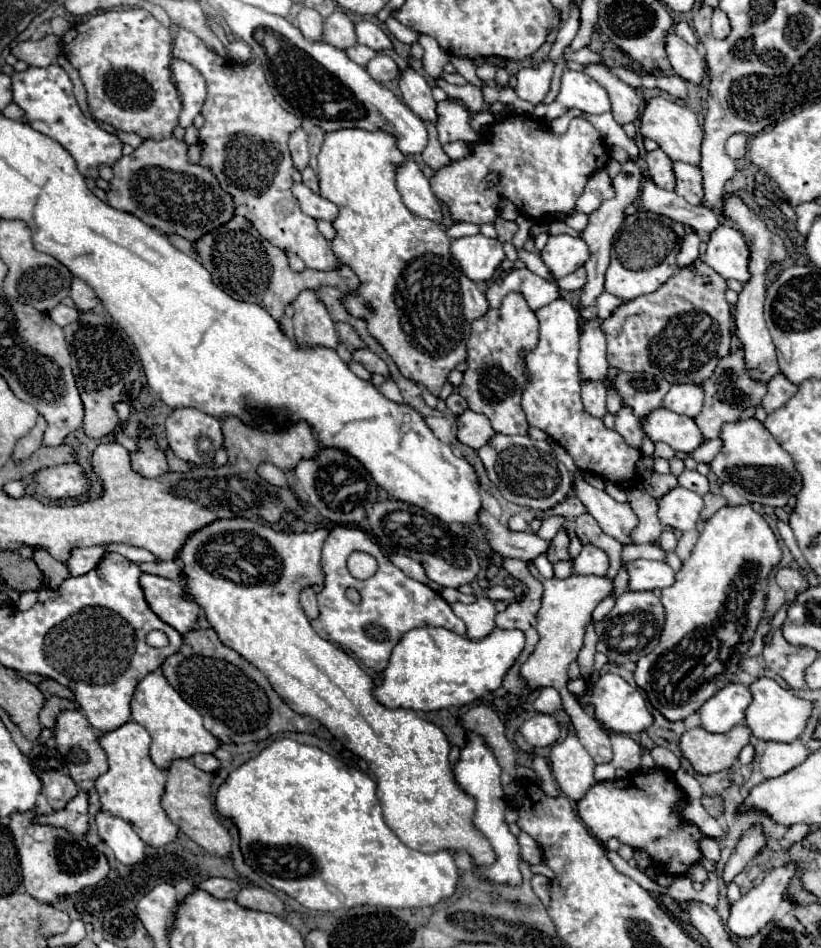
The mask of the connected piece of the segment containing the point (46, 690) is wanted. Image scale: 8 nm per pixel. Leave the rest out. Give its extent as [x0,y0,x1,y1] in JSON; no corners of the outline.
[39,679,73,699]

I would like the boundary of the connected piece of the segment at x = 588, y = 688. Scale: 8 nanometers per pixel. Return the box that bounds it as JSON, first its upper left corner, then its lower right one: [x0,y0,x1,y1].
[575,673,653,735]

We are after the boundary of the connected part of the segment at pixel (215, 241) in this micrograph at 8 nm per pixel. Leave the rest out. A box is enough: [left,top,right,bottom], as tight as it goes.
[193,215,359,323]

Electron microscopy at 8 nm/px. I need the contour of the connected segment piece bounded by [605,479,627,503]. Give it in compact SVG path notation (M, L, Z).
M605 479L605 491L613 497L613 499L617 499L617 501L621 501L621 503L627 503L627 497L625 497L625 489L621 487L621 485L617 485L617 483L611 483L611 481L607 481Z

